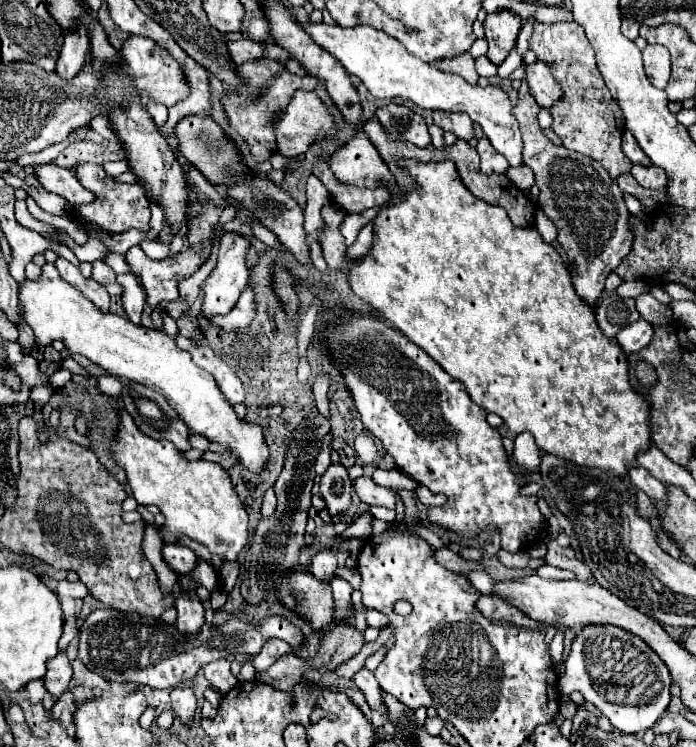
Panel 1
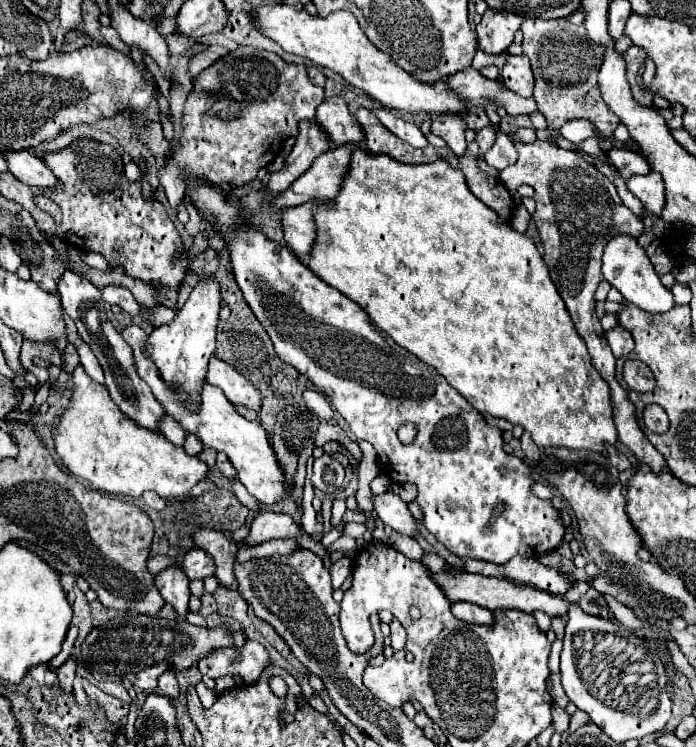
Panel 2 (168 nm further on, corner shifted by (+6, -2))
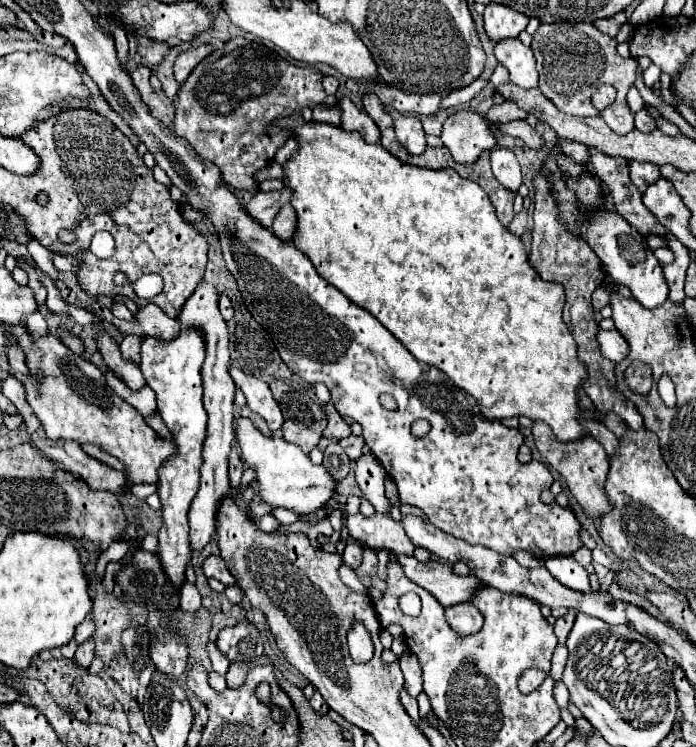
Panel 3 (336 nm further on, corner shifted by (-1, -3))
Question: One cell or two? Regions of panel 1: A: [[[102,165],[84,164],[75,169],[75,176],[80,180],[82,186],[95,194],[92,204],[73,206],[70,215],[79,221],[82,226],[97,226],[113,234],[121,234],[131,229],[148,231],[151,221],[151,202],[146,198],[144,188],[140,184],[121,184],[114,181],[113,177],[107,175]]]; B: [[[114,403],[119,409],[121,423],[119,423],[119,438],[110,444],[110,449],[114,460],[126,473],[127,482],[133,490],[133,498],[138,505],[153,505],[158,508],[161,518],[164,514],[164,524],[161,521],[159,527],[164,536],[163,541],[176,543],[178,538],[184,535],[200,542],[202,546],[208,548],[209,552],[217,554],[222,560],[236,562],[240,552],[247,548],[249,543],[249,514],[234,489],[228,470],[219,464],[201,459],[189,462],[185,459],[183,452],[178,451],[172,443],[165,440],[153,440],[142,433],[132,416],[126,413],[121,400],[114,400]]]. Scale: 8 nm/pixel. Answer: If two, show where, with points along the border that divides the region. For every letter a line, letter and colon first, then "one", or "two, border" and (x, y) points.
A: one
B: one

